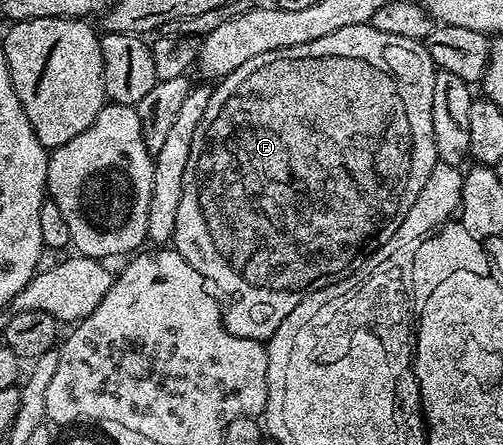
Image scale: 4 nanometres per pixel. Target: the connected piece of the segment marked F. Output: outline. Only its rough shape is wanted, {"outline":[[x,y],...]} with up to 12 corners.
{"outline":[[346,25],[212,87],[174,250],[269,340],[398,233],[436,62]]}

